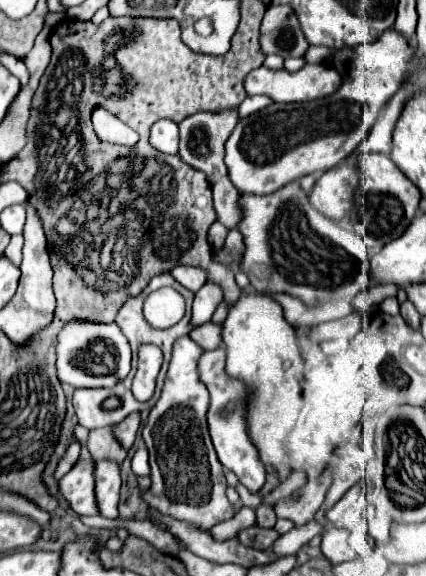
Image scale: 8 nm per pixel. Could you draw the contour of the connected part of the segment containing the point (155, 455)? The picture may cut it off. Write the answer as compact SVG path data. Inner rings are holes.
M189 336L180 337L172 347L168 373L162 387L162 395L148 415L142 429L144 443L150 453L150 479L152 485L140 491L142 499L150 509L178 521L192 523L206 531L212 525L232 519L236 509L226 499L226 479L222 465L212 447L206 411L208 411L208 389L198 375L198 359L204 349Z

